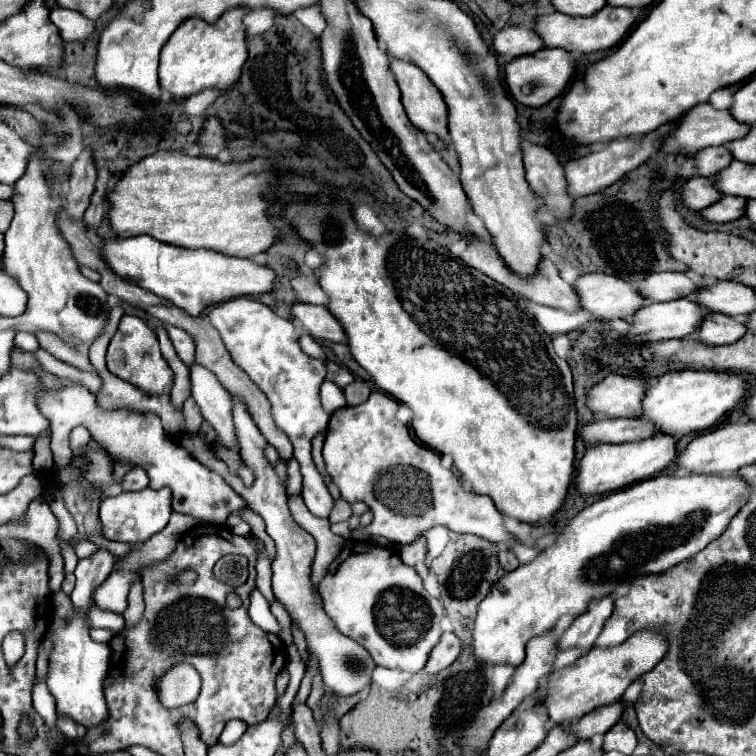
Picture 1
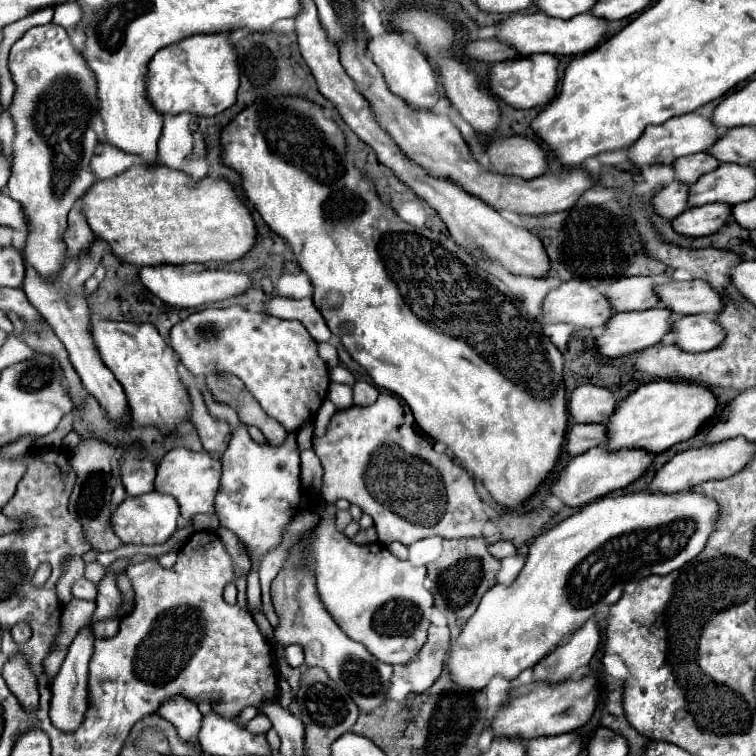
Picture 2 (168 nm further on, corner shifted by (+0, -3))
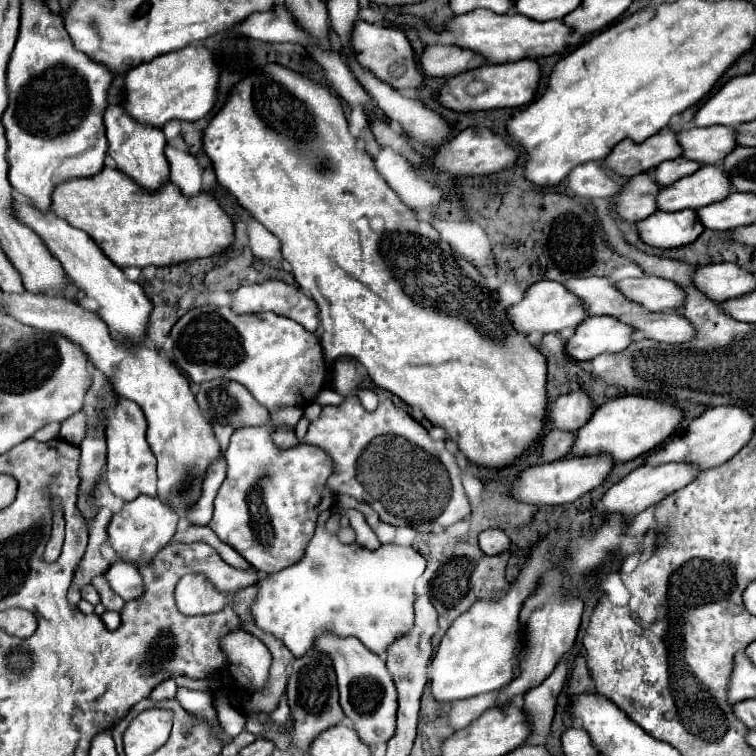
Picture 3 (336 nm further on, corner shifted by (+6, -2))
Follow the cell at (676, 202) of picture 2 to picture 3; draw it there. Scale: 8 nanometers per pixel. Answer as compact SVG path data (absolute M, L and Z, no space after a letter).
M638 174L624 182L622 190L614 196L616 214L624 222L638 222L656 212L656 194L660 186L648 176Z

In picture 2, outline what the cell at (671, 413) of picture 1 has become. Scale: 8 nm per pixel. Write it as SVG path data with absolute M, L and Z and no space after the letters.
M650 381L630 393L612 413L608 421L608 445L606 449L646 449L650 453L662 453L680 441L692 439L698 429L714 415L718 407L716 395L700 385L686 381Z

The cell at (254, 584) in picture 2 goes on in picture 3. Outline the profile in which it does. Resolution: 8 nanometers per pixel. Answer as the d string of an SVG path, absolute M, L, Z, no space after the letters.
M298 406L276 408L268 424L234 430L224 452L228 474L214 500L214 516L208 526L224 544L238 550L256 570L266 574L278 572L304 556L318 516L336 502L336 494L326 488L326 480L334 472L334 462L326 452L314 446L280 450L270 438L276 426L295 428L303 412Z

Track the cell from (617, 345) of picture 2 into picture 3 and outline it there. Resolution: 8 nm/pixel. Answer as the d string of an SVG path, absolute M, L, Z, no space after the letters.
M588 316L566 342L570 358L584 362L600 354L622 352L630 344L632 326L612 316Z

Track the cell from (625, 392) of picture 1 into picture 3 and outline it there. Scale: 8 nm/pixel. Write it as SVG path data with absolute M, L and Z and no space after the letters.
M570 392L566 396L558 396L550 404L548 424L552 428L564 432L576 432L590 418L590 398L584 392Z

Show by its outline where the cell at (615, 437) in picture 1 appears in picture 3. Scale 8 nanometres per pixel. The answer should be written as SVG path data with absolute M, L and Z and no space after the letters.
M550 430L540 446L538 446L538 456L542 462L552 462L558 458L568 456L570 446L574 442L574 434L572 432L560 432L560 430Z

